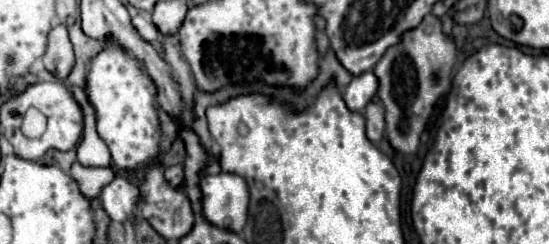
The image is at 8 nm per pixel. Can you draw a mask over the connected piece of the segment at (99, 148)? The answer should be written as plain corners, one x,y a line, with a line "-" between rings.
72,87
72,95
84,111
84,135
82,135
82,141
78,145
80,165
84,165
84,167
110,167
108,145
96,135
92,105
88,103
88,99
80,87

